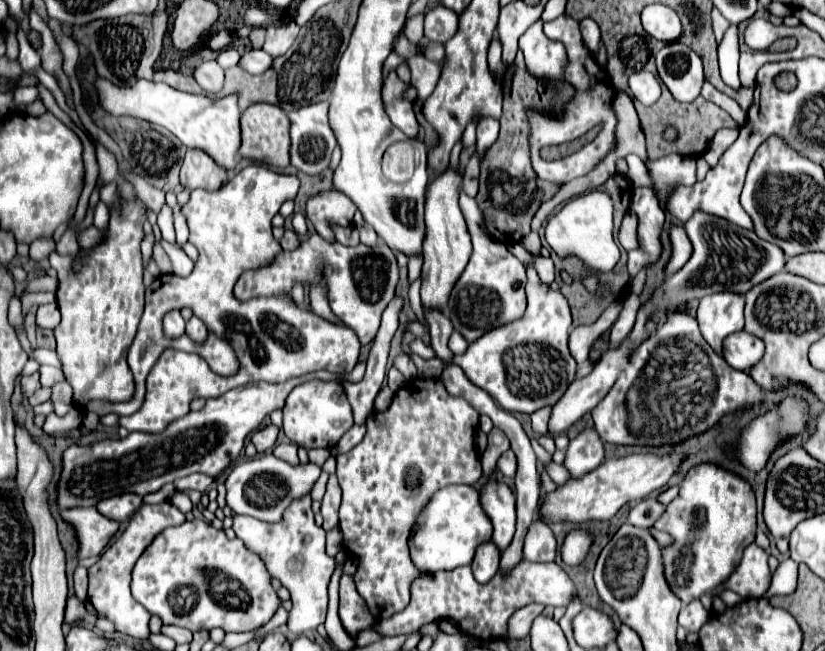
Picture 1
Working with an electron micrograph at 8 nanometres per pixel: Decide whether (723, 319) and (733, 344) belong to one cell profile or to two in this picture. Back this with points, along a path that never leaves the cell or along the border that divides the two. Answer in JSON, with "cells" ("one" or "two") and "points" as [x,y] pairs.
{"cells":"two","points":[[722,356],[723,340],[728,335],[743,330]]}

